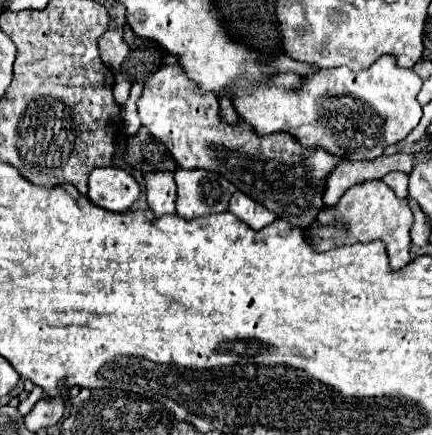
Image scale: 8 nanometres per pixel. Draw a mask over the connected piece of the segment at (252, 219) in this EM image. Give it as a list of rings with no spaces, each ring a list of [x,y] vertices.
[[[239,190],[231,196],[229,212],[235,214],[241,222],[245,222],[253,230],[261,230],[261,228],[269,226],[277,218],[275,212],[269,212],[265,206],[257,204],[255,200],[251,200],[249,196],[245,196]]]

